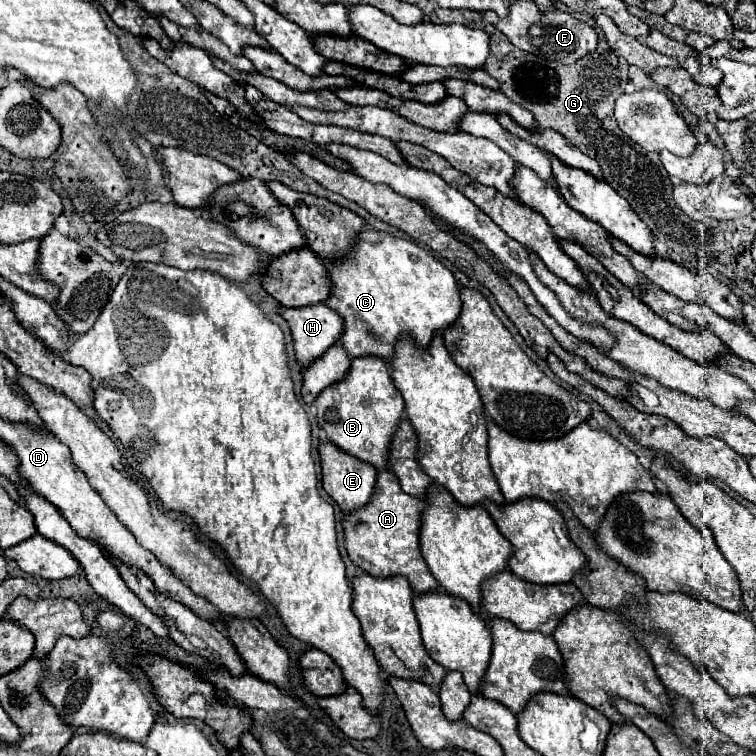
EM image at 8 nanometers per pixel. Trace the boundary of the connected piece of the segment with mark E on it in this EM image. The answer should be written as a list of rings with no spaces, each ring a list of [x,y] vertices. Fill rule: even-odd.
[[[330,441],[320,443],[320,463],[322,463],[322,487],[338,503],[344,515],[354,513],[356,509],[362,509],[370,501],[376,485],[376,469],[372,465],[340,451]]]

